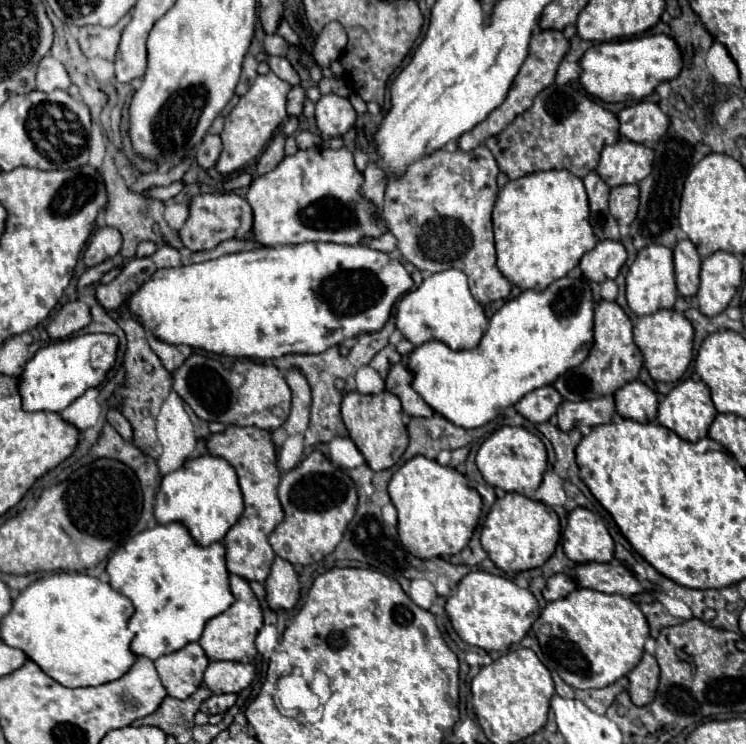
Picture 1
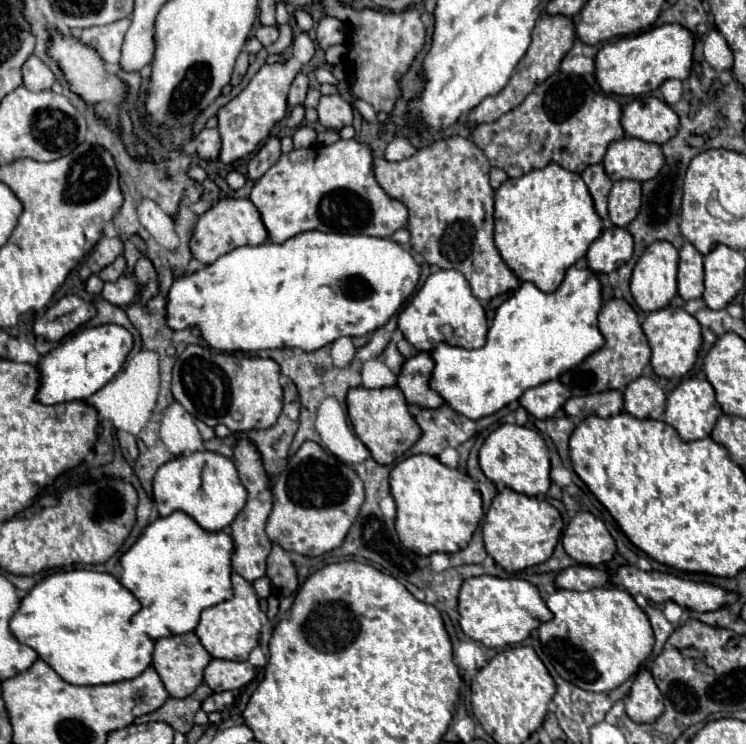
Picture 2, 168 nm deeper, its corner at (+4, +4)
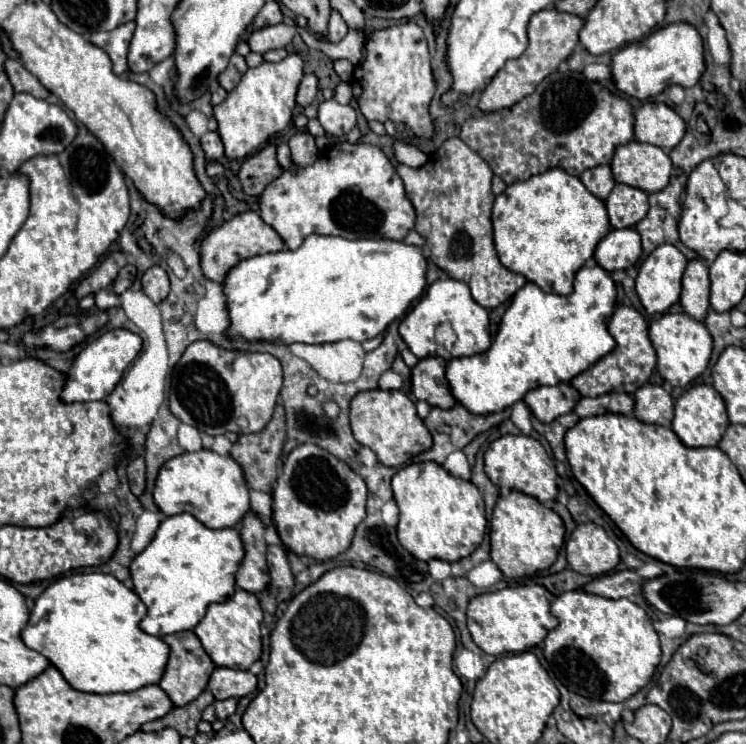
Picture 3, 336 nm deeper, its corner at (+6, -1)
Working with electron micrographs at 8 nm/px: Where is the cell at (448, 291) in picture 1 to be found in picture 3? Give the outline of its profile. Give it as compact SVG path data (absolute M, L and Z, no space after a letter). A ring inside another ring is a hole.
M439 279L435 281L427 293L421 297L421 301L411 309L409 315L405 315L405 319L399 325L399 333L403 337L403 341L407 343L407 347L419 357L449 357L449 353L445 351L445 347L435 343L435 329L439 327L439 323L453 323L453 331L457 335L457 341L453 345L451 357L465 357L465 355L477 355L489 349L491 345L491 333L489 333L489 313L485 307L481 307L477 301L473 301L469 287L463 281L457 279Z

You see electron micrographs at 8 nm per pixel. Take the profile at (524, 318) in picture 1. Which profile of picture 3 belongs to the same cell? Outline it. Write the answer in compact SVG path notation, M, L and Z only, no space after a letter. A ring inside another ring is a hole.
M599 265L581 267L575 291L567 297L545 293L539 285L527 281L503 315L493 345L485 353L457 357L447 363L453 397L471 413L487 415L521 401L529 389L571 381L615 349L615 339L607 329L615 297L615 281Z

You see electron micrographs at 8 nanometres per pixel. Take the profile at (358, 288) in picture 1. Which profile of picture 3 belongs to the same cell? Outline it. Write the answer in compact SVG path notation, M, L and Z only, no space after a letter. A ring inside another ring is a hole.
M309 235L303 245L297 251L277 251L277 253L267 253L267 255L257 255L251 259L241 261L237 267L233 267L227 277L225 277L225 285L223 291L227 295L227 307L229 307L229 317L231 317L231 327L227 329L227 337L233 335L241 335L247 341L275 341L281 339L285 343L331 343L331 341L343 341L343 339L353 339L353 341L365 341L371 337L377 337L379 333L383 333L391 321L395 321L397 317L405 315L405 311L409 309L409 305L421 297L423 289L427 285L427 259L423 255L421 247L415 245L407 245L403 241L393 241L393 239L343 239L343 237L323 237L323 235Z

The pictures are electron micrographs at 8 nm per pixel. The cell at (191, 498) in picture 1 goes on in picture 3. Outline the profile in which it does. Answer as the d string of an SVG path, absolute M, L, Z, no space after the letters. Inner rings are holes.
M211 449L181 453L169 459L159 471L153 497L165 515L191 513L209 529L235 527L249 511L249 491L241 465L233 457L219 455Z

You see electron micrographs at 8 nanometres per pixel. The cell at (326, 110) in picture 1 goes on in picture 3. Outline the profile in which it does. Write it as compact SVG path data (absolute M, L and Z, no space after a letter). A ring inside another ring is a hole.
M335 99L323 101L319 105L319 123L323 125L327 135L345 137L357 123L355 109L351 105L341 105Z

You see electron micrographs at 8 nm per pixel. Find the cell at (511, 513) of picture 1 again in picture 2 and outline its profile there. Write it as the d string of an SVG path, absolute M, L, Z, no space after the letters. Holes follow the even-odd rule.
M505 488L495 496L489 512L485 514L483 542L487 554L499 566L503 566L507 572L517 572L545 562L553 554L555 544L559 542L561 530L563 530L561 514L549 502L517 494L511 488Z

